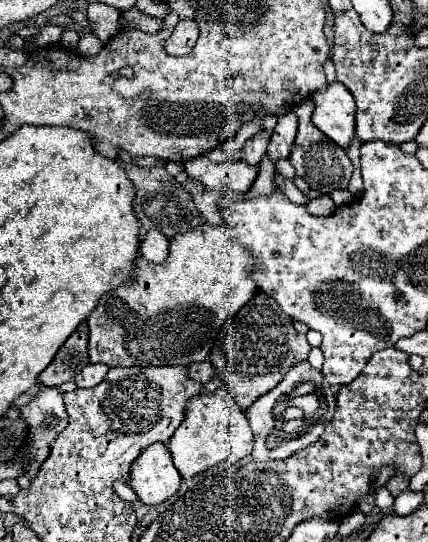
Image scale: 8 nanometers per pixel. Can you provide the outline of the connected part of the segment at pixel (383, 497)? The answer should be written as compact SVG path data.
M381 487L381 489L377 491L375 503L377 503L377 507L383 509L383 511L389 511L389 509L393 507L393 497L391 497L391 493L387 491L387 487Z

